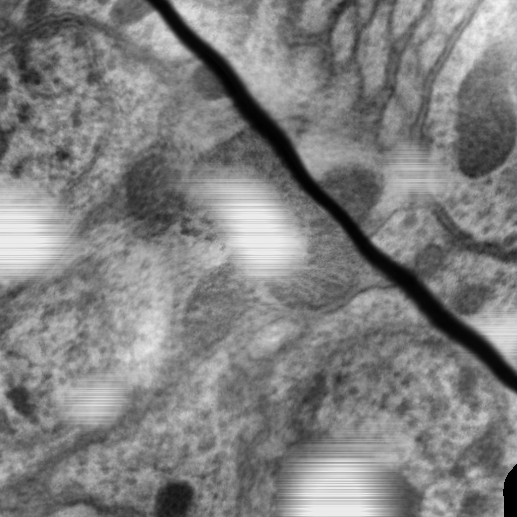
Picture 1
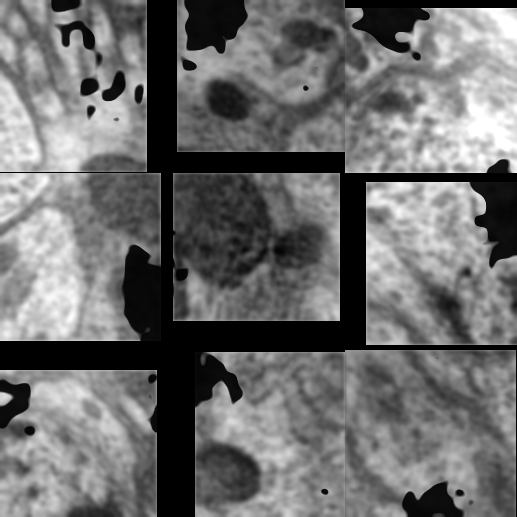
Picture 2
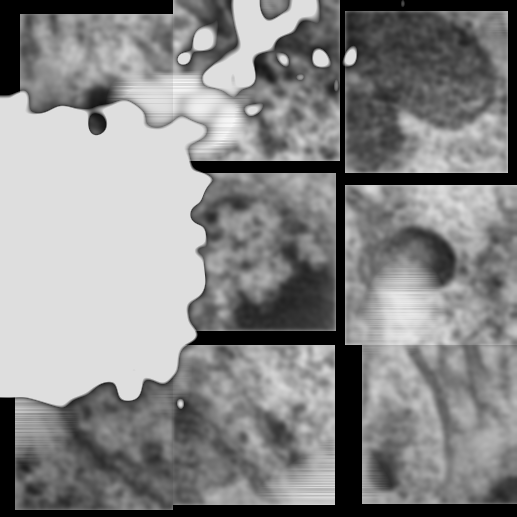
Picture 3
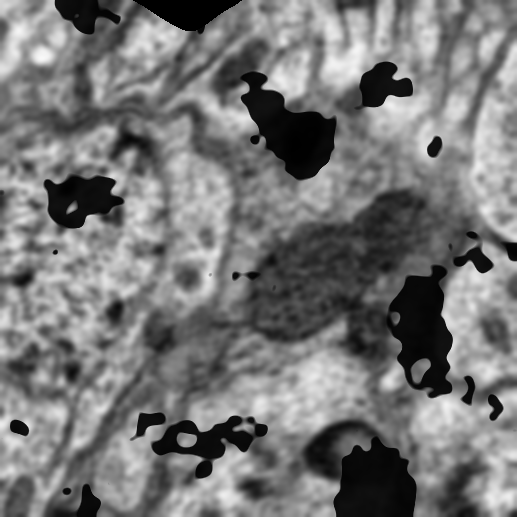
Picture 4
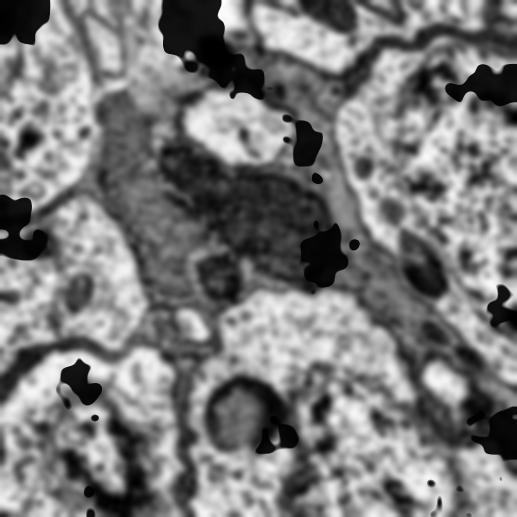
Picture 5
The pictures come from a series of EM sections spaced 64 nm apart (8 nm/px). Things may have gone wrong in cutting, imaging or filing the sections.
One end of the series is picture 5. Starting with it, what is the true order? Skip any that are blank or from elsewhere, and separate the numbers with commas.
5, 4, 3, 2, 1

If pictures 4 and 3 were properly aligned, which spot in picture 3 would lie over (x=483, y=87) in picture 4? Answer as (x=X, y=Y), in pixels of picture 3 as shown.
(x=431, y=382)

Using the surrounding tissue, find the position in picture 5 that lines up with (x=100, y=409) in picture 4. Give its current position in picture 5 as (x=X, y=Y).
(x=488, y=349)

